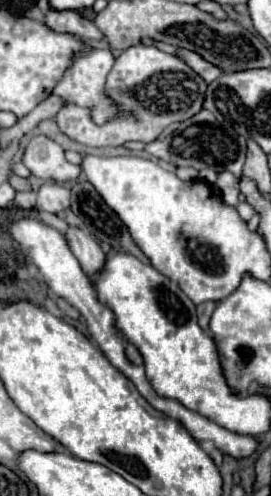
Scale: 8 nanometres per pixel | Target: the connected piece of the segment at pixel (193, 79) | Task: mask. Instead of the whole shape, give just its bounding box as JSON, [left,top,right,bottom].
[57,45,207,147]

